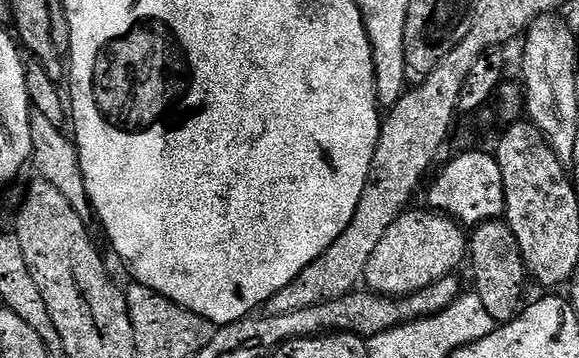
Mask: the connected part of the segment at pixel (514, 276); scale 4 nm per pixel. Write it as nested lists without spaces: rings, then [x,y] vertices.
[[[503,218],[480,223],[471,228],[468,250],[470,263],[472,259],[472,275],[476,278],[474,294],[482,297],[482,305],[486,305],[486,313],[490,313],[493,324],[512,322],[526,306],[524,286],[530,283],[522,249],[518,249],[518,237],[514,237],[514,229],[510,229],[510,225]]]

